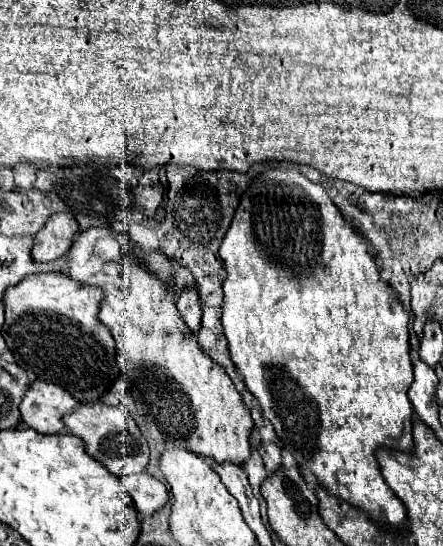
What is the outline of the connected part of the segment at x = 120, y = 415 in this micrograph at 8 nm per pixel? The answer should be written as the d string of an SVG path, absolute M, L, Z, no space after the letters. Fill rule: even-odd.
M102 403L80 405L74 413L64 415L66 429L86 443L88 455L100 461L116 477L142 473L148 465L148 443L134 419L122 407L108 407Z

